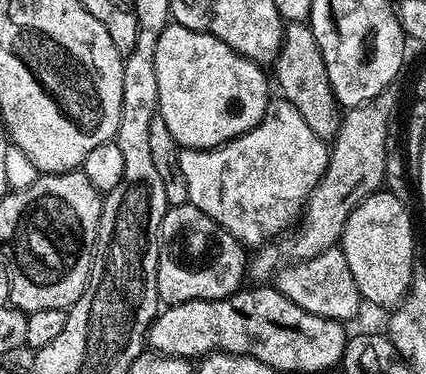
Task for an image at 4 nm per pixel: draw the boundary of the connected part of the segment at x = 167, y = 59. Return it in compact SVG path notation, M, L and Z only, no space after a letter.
M169 23L161 30L156 39L156 50L152 59L154 61L154 75L158 81L158 115L166 123L166 127L170 127L170 135L174 135L176 144L181 149L217 149L219 145L224 145L226 142L232 141L246 131L253 129L263 119L264 112L268 110L270 94L268 94L268 81L264 78L265 70L255 61L247 61L241 53L236 53L229 45L222 43L222 39L218 39L214 35Z

